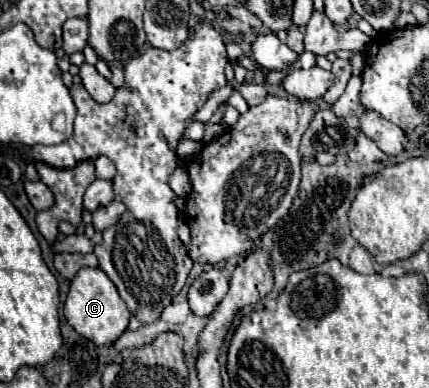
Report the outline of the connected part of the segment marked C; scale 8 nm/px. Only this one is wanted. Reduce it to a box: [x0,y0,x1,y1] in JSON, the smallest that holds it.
[64,266,130,344]

